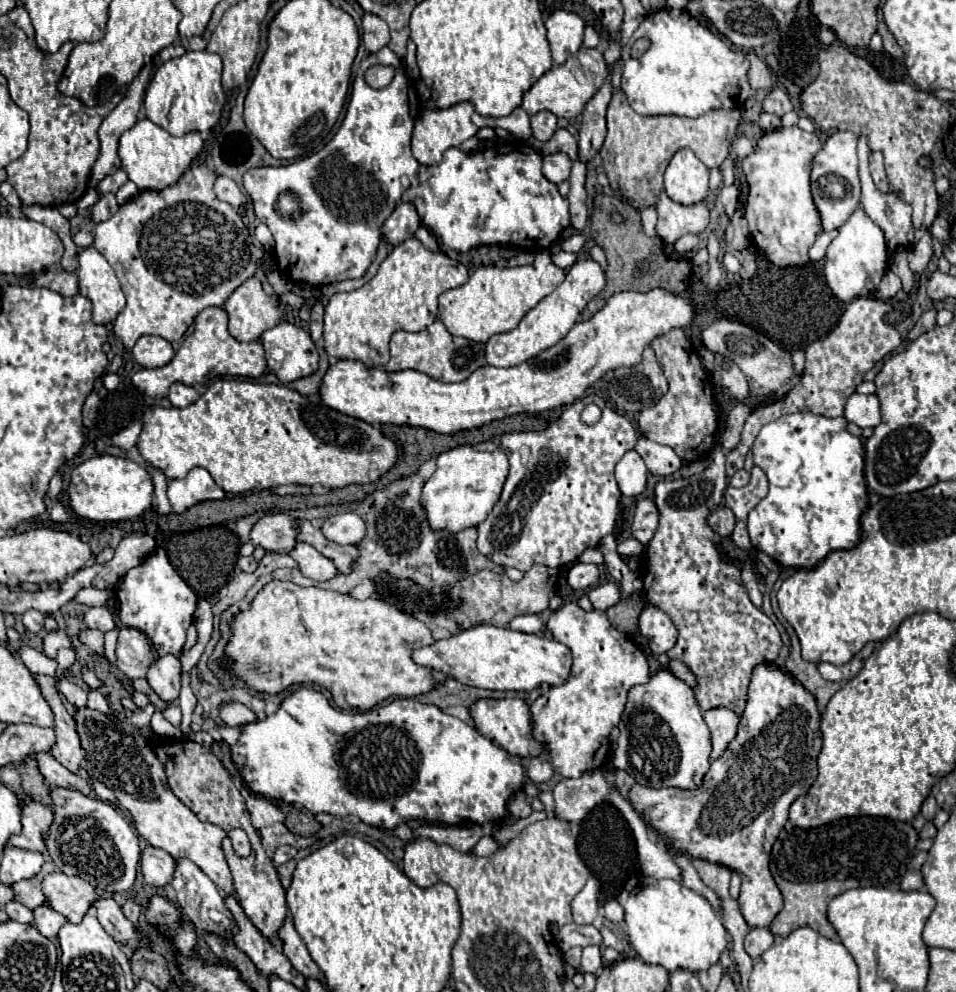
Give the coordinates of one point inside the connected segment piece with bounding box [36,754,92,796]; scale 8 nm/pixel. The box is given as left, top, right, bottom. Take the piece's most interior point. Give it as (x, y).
(56, 776)

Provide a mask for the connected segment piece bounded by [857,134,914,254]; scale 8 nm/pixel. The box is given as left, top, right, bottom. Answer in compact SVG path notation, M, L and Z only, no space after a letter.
M862 134L858 139L857 153L859 159L859 179L862 182L862 206L866 210L866 214L884 230L884 236L886 236L886 246L888 246L888 252L892 254L898 246L912 246L912 240L914 240L914 228L910 224L910 214L912 214L912 208L902 202L900 194L898 192L888 192L888 194L882 194L876 190L874 182L872 182L872 176L870 176L869 170L869 157L871 150L868 146L868 140L866 136Z

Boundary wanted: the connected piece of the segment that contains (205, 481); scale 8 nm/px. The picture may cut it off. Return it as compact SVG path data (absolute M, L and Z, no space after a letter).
M194 468L188 472L186 478L168 482L168 498L170 498L172 510L176 514L184 514L188 508L204 500L222 500L224 490L216 486L208 470Z

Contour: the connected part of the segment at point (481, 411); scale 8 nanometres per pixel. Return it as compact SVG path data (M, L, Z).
M662 288L646 294L620 292L590 320L574 324L568 336L558 344L518 366L496 368L486 364L464 382L444 384L418 370L386 372L358 360L340 360L326 372L320 396L326 406L368 424L406 424L440 434L472 430L506 416L522 412L536 414L578 400L604 372L620 366L636 366L642 360L642 350L652 338L672 328L686 326L692 316L694 310L690 300Z

